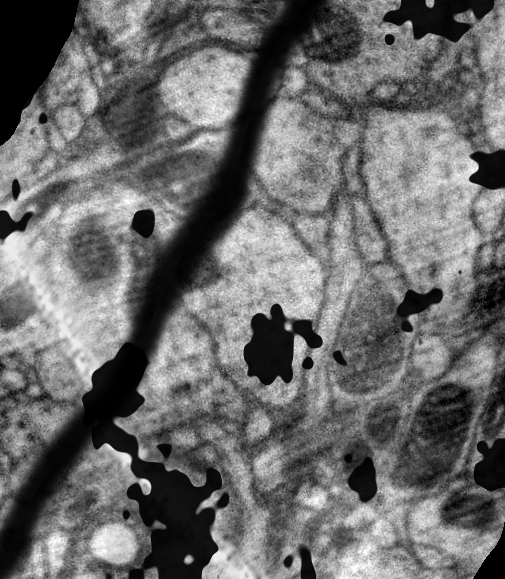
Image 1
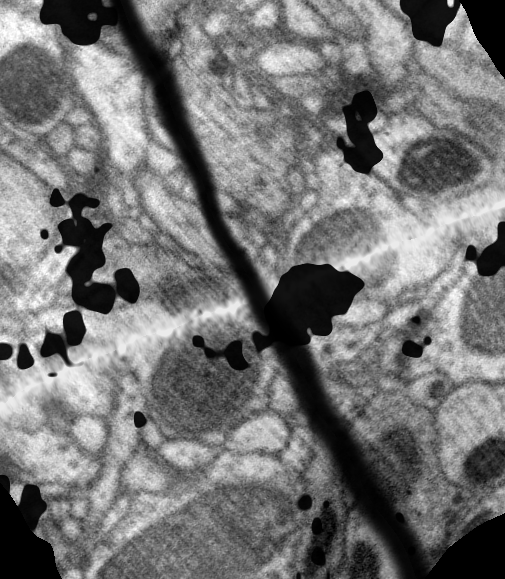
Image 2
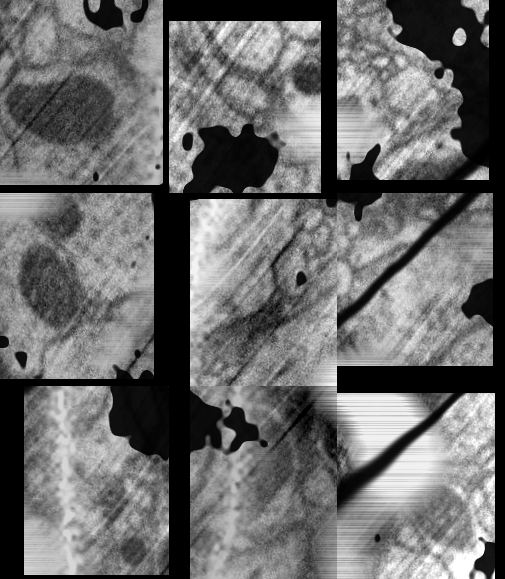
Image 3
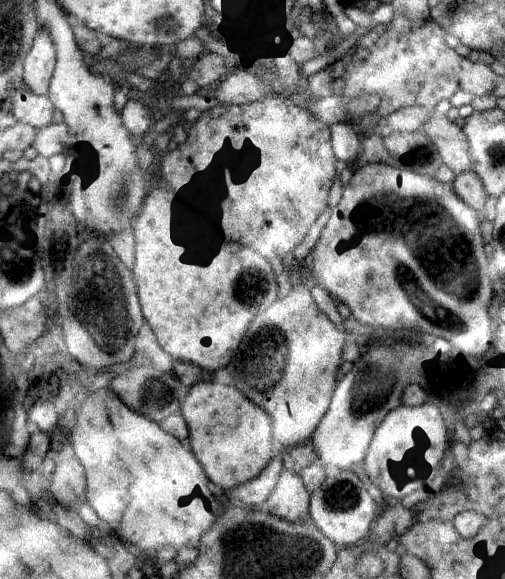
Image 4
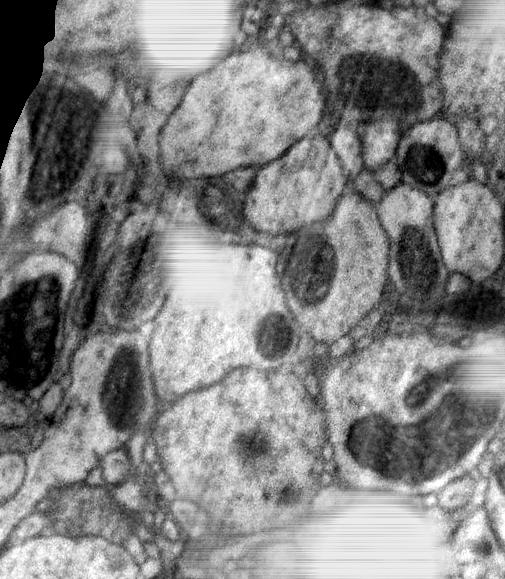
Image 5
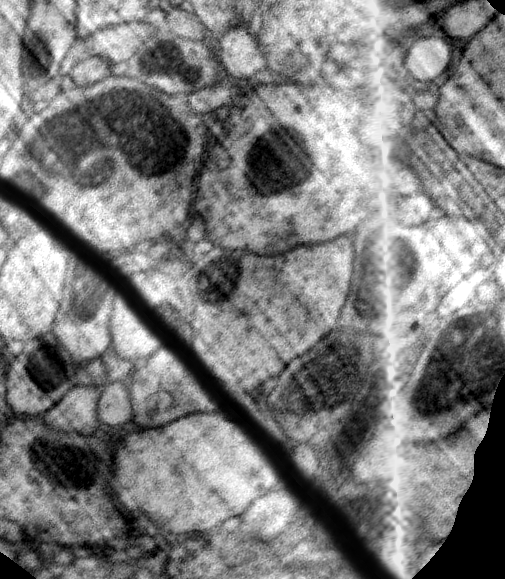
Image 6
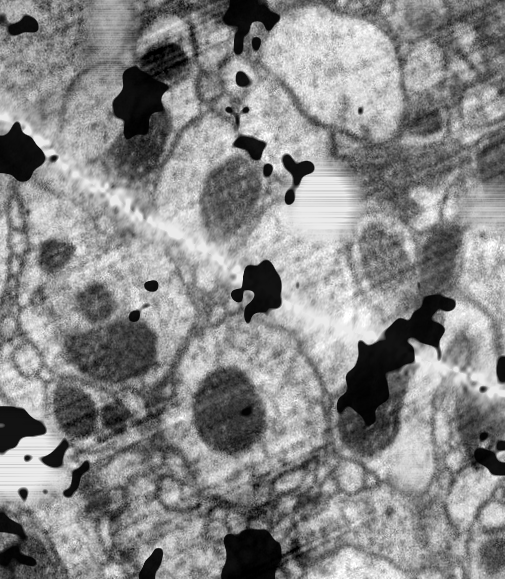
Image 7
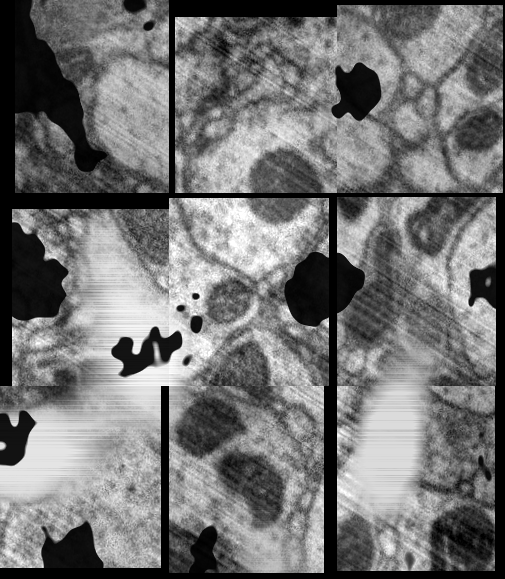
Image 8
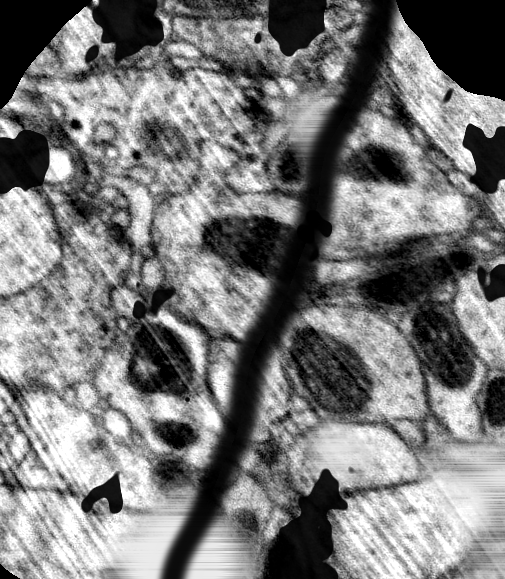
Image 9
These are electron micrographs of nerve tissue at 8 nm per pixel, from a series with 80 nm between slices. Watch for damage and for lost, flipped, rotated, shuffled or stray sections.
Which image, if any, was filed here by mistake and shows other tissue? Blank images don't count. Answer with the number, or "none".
2

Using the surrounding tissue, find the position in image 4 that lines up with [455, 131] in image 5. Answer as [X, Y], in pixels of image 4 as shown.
[361, 540]

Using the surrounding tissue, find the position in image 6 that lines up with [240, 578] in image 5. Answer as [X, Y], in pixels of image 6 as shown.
[334, 50]

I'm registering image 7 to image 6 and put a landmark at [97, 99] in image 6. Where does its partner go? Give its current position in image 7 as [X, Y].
[56, 348]

